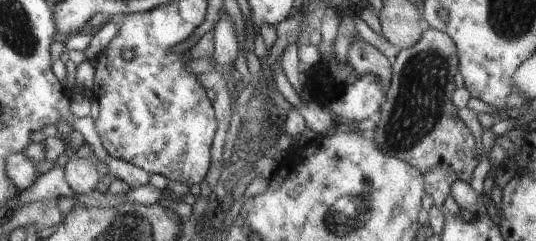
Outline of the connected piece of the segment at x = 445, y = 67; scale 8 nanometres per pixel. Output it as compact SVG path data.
M425 27L424 32L411 47L401 49L393 59L389 86L385 90L385 100L380 107L380 116L372 131L373 140L381 146L383 154L389 158L405 161L413 166L425 178L427 195L437 208L442 205L450 194L450 187L455 180L469 183L471 172L477 164L475 158L475 142L469 134L467 126L459 119L457 108L451 104L453 92L453 76L457 72L457 46L446 33Z

